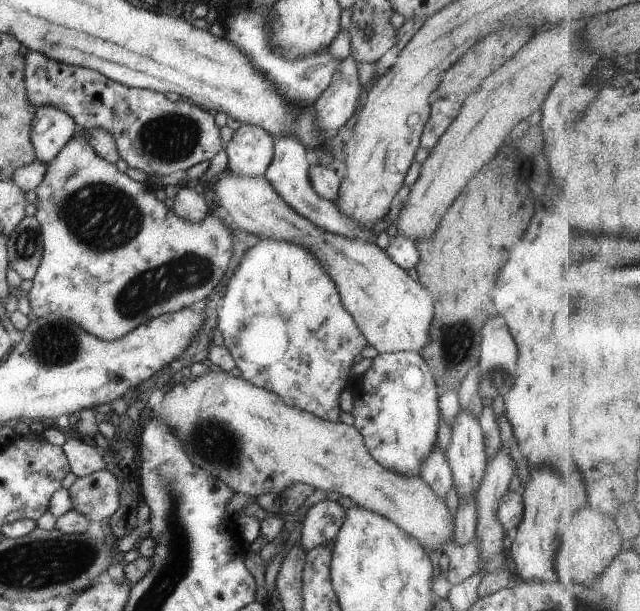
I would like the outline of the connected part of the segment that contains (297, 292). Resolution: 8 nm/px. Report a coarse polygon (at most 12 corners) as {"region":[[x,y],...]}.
{"region":[[261,238],[217,310],[241,377],[340,422],[368,346],[307,248]]}

